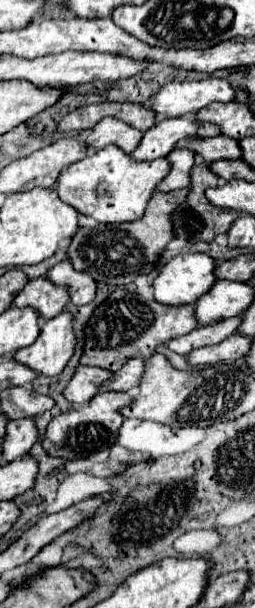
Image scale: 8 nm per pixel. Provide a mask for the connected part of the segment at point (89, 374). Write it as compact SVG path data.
M79 365L75 369L75 375L71 377L69 385L65 387L63 397L75 405L83 405L97 393L97 385L101 385L101 381L107 381L109 377L111 377L111 373L107 369Z

